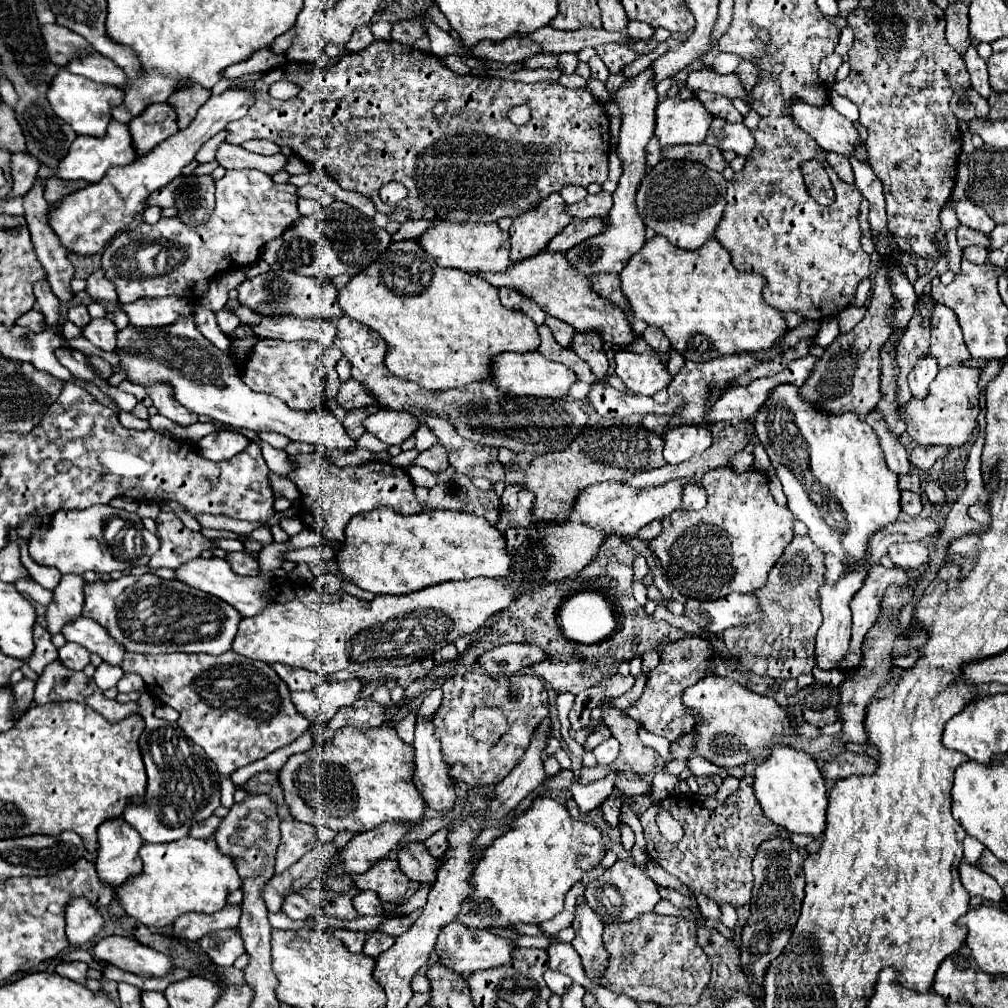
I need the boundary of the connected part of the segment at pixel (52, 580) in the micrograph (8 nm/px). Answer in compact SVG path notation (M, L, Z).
M13 529L9 530L9 539L19 542L21 548L20 560L31 578L42 587L53 590L61 580L61 573L56 568L49 568L35 563L29 556L27 541L19 539Z

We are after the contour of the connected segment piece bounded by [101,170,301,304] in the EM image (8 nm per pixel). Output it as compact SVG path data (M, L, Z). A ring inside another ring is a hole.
M227 170L225 176L215 182L215 188L217 204L205 224L189 226L177 216L161 218L157 224L143 222L129 232L121 232L109 242L101 256L101 270L105 270L105 276L113 282L119 302L127 304L137 298L159 296L195 300L207 292L209 282L219 272L257 262L263 246L281 238L287 226L301 216L297 210L297 188L277 184L261 170ZM145 246L157 246L157 254L151 258L147 254L153 252L139 254L139 248Z

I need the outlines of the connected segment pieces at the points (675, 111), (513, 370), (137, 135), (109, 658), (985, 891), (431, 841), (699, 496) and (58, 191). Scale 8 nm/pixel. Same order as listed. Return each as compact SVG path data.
M679 96L665 98L657 104L655 138L661 148L675 144L701 144L713 122L713 116L697 102L697 98L681 100Z
M537 350L535 352L505 352L497 354L491 362L491 382L509 396L541 396L541 398L563 398L567 396L571 384L577 380L573 370L561 362L547 360Z
M155 104L129 122L129 132L137 158L143 158L157 144L179 130L175 124L175 116L177 114L171 110L169 104Z
M85 616L75 618L73 622L65 624L61 634L65 636L67 642L77 642L77 644L85 646L89 652L99 654L109 664L123 662L125 650L97 622L85 618Z
M961 860L959 876L961 876L961 884L965 886L965 890L971 896L981 896L981 898L991 900L991 902L1003 900L1003 890L997 884L997 880L993 876L985 874L985 872L981 872L975 864L969 864L967 860Z
M447 828L437 830L433 836L429 836L429 838L425 840L425 846L429 848L429 852L431 852L435 858L441 858L443 852L447 850Z
M689 484L683 488L683 500L681 500L681 508L685 510L701 510L707 504L707 494L701 486L697 484Z
M49 178L49 180L45 180L45 200L51 204L57 204L59 200L63 200L65 196L69 196L69 194L73 194L73 192L77 192L77 190L81 190L81 188L85 188L87 186L87 182L83 182L83 180L77 180L77 182L63 182L63 180L59 180L59 178Z

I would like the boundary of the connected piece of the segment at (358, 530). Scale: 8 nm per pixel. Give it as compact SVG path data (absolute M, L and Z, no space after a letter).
M377 508L357 514L345 528L345 542L339 544L335 562L339 574L355 586L373 594L411 594L415 590L449 582L467 580L475 576L507 576L513 560L505 550L505 536L485 518L459 510L421 510L419 514L405 516L393 508Z

